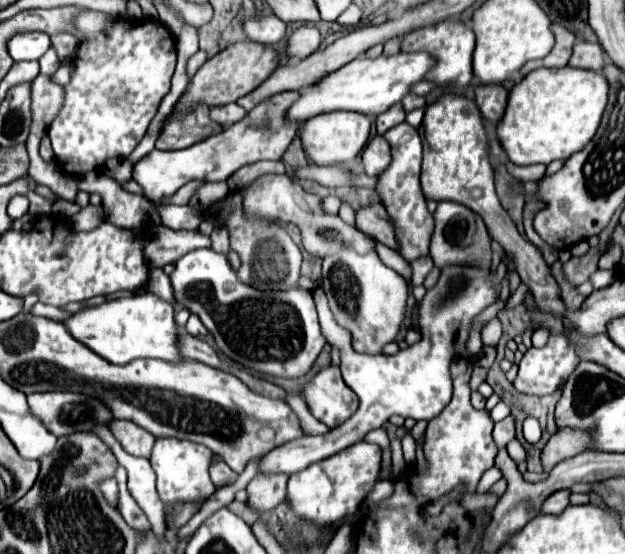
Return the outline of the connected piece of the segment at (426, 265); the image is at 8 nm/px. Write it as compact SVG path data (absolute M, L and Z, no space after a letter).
M418 258L410 266L412 266L412 284L414 286L420 286L424 282L424 278L428 276L428 272L434 268L430 258Z

